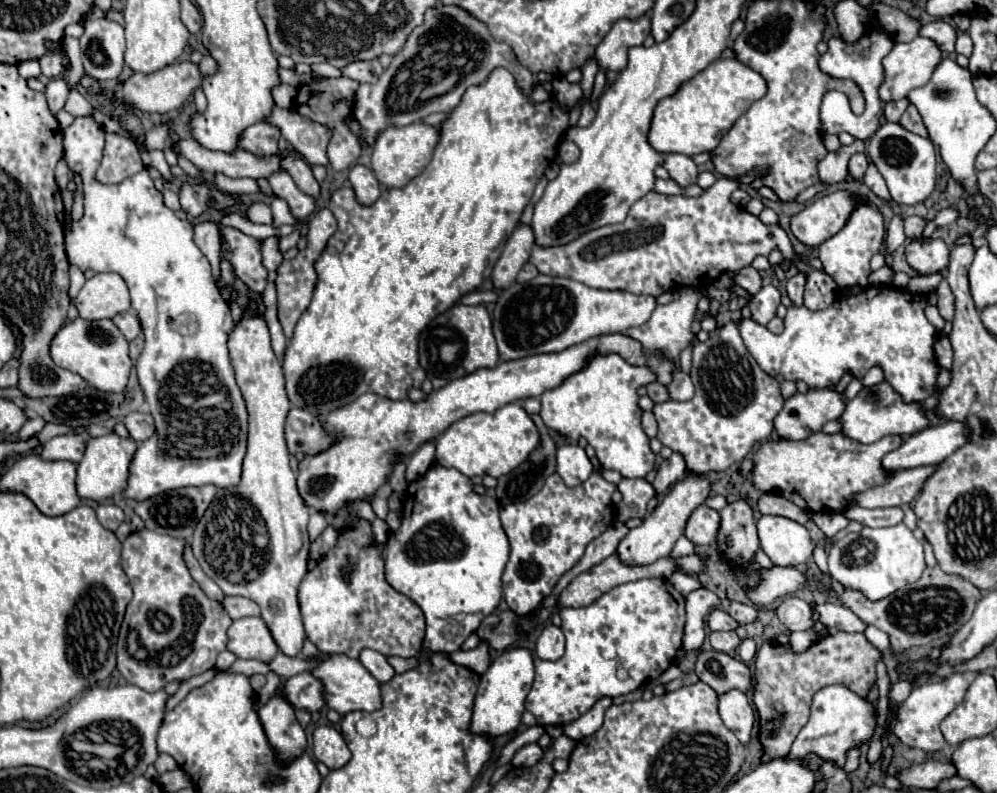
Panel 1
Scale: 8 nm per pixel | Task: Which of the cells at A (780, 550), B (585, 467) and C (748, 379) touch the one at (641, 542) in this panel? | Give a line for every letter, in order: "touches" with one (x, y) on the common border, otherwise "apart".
A: apart
B: apart
C: touches (695, 473)

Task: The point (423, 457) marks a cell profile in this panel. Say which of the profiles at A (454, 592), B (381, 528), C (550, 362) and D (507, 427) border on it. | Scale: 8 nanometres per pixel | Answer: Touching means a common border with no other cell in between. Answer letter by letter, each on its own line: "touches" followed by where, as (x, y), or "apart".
A: touches (422, 475)
B: apart
C: touches (419, 447)
D: touches (434, 451)

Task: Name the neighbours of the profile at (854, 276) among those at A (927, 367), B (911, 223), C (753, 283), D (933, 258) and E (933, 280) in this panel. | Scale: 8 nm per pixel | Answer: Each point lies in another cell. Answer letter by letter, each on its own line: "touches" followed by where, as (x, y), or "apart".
A: touches (855, 292)
B: apart
C: apart
D: apart
E: apart

